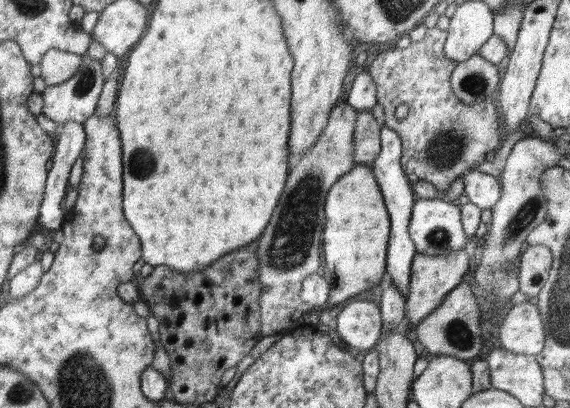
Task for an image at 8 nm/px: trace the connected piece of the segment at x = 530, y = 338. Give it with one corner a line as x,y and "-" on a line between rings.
529,302
514,305
501,321
499,341
513,354
539,354
545,346
545,328
538,308

